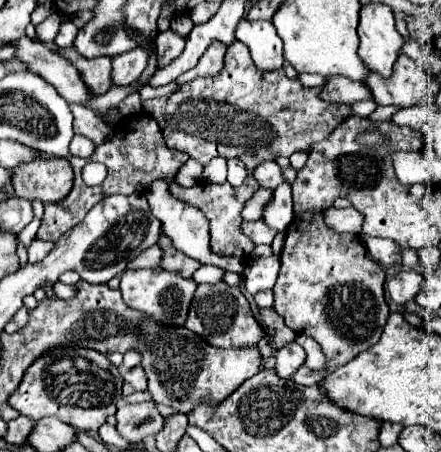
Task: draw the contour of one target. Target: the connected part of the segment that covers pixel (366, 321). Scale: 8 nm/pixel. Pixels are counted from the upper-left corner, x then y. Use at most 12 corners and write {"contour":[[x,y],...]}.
{"contour":[[322,212],[286,232],[274,310],[326,354],[316,386],[378,342],[386,272]]}

